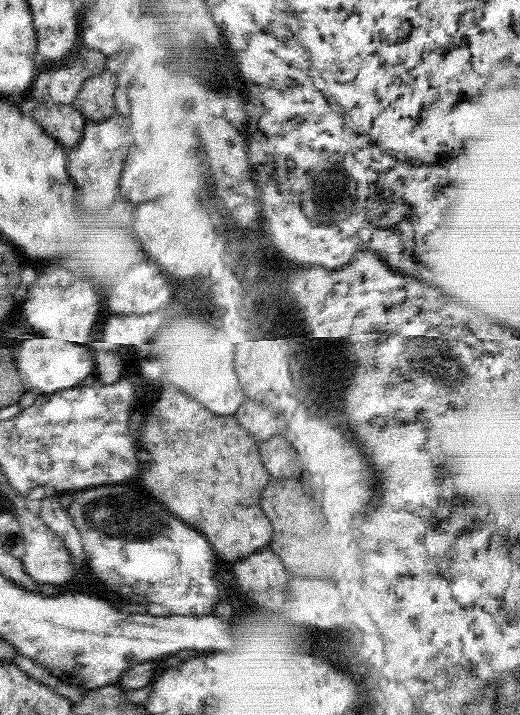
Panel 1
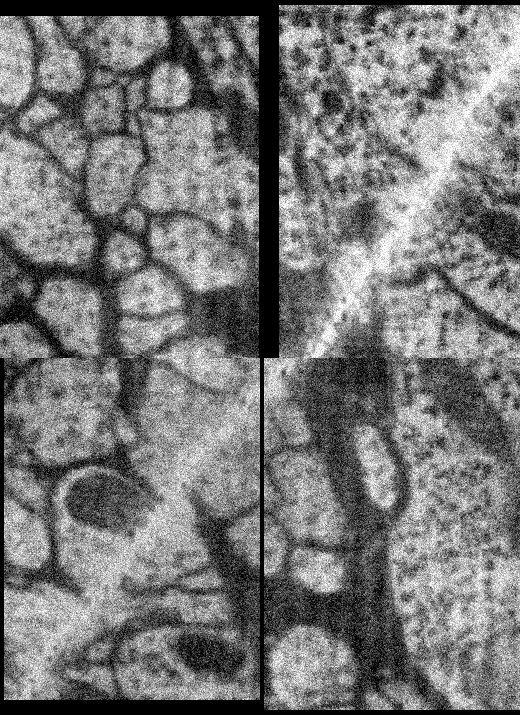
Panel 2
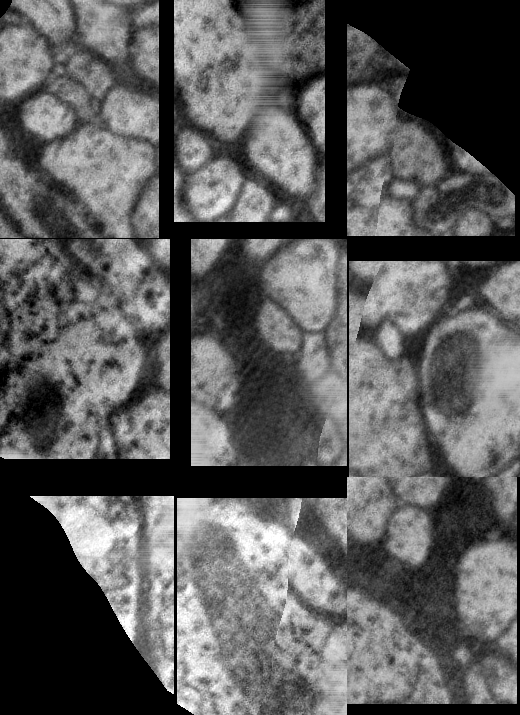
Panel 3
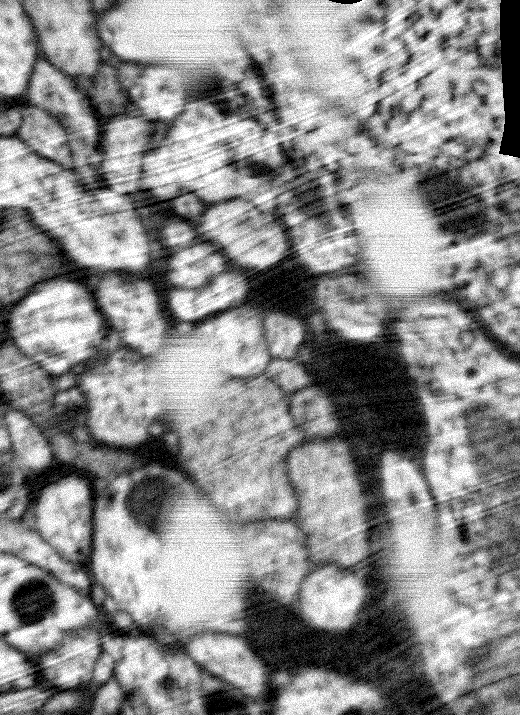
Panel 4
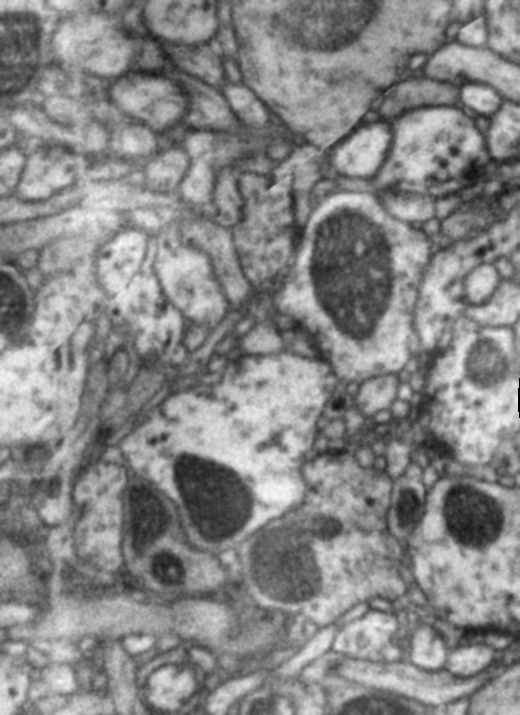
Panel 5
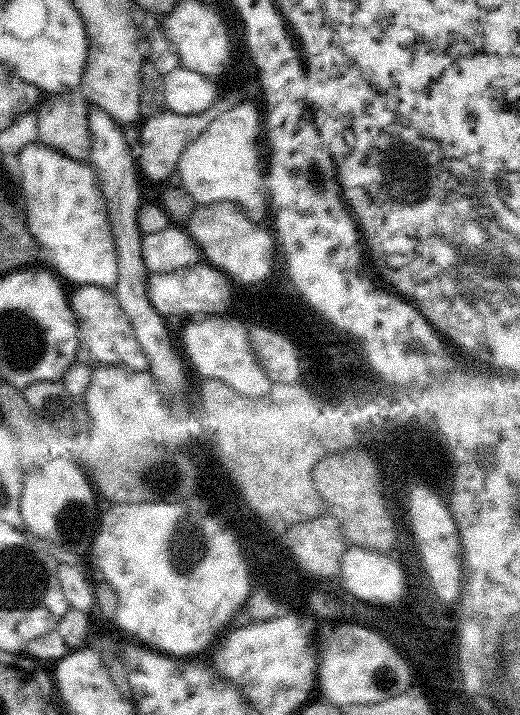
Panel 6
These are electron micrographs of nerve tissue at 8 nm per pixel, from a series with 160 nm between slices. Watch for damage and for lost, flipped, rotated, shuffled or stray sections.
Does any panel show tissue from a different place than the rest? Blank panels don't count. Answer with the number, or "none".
5

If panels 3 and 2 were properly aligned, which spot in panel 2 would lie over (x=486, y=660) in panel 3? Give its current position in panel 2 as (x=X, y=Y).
(x=392, y=699)

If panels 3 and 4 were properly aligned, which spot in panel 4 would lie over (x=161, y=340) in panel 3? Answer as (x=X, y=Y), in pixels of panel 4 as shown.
(x=338, y=268)

